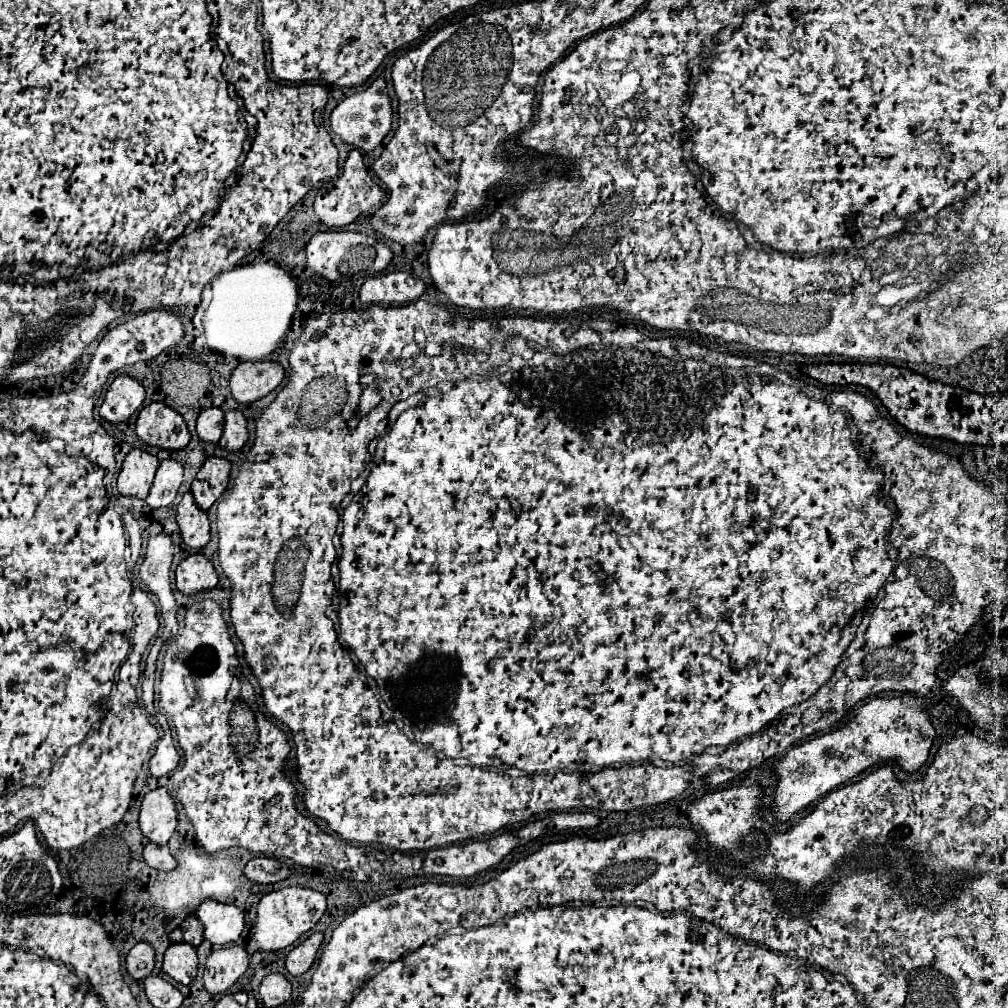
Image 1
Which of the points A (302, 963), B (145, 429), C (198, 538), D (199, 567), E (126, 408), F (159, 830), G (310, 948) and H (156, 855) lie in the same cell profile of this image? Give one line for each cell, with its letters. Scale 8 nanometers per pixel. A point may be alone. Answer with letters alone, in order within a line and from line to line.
A G
B
C
D
E
F
H

